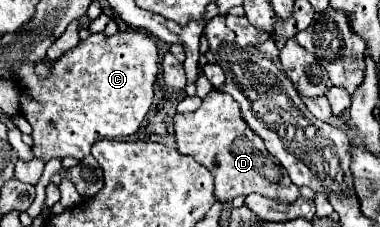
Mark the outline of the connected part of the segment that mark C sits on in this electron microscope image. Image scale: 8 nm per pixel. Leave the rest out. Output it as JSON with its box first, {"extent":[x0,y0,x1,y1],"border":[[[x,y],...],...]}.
{"extent":[16,30,158,162],"border":[[[140,30],[116,32],[110,38],[104,34],[90,34],[86,40],[80,40],[76,48],[62,54],[58,60],[50,62],[44,58],[44,62],[52,66],[46,78],[36,76],[34,64],[24,64],[22,70],[16,72],[16,76],[20,76],[20,88],[22,88],[20,110],[34,128],[32,150],[36,158],[42,158],[44,162],[66,156],[84,160],[86,156],[90,156],[90,148],[94,142],[102,138],[118,140],[138,132],[142,120],[150,110],[154,98],[152,86],[158,74],[158,48],[152,36]]]}

